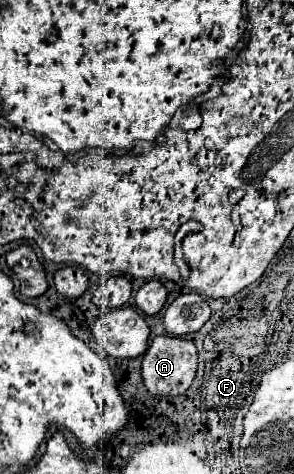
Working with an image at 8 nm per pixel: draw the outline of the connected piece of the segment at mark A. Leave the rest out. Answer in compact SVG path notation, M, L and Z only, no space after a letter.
M158 335L152 339L150 347L142 357L142 379L146 389L156 397L182 395L190 387L196 375L196 367L198 367L198 351L192 341L170 335Z

